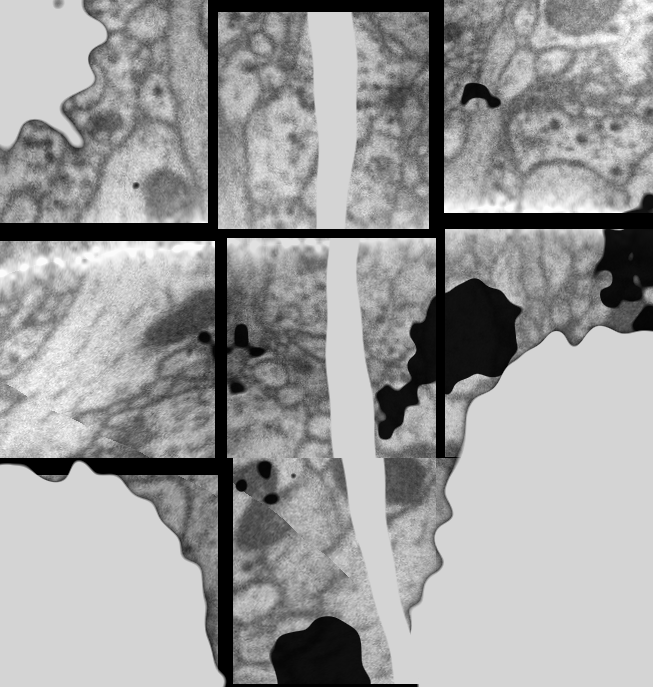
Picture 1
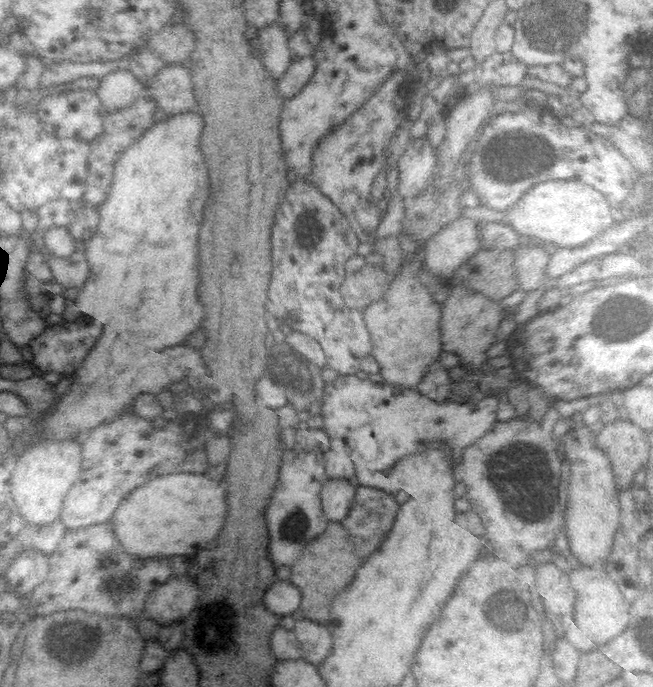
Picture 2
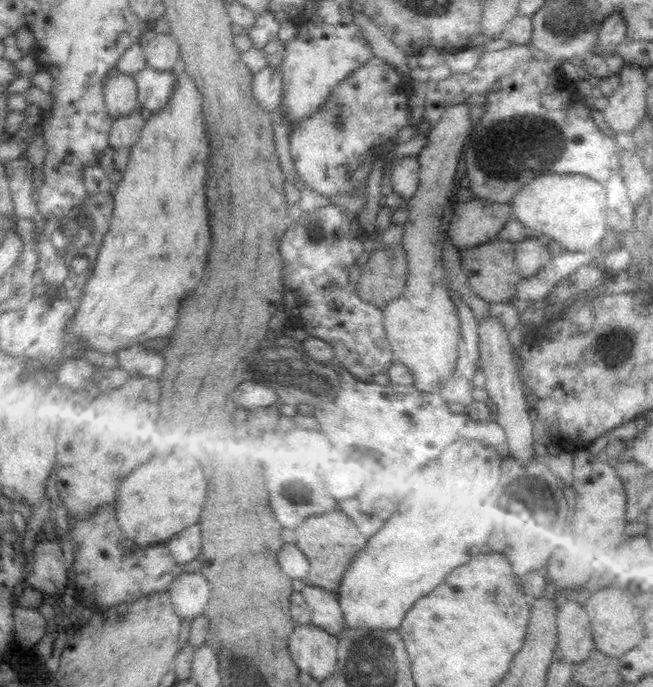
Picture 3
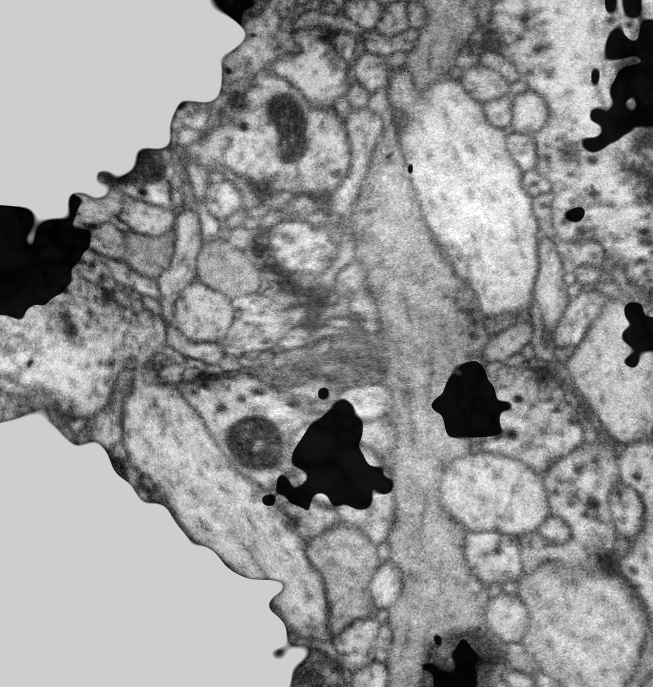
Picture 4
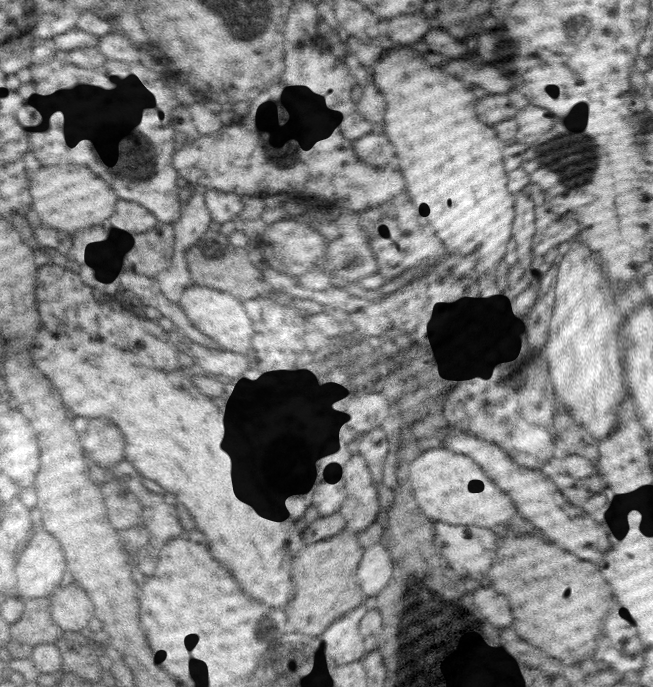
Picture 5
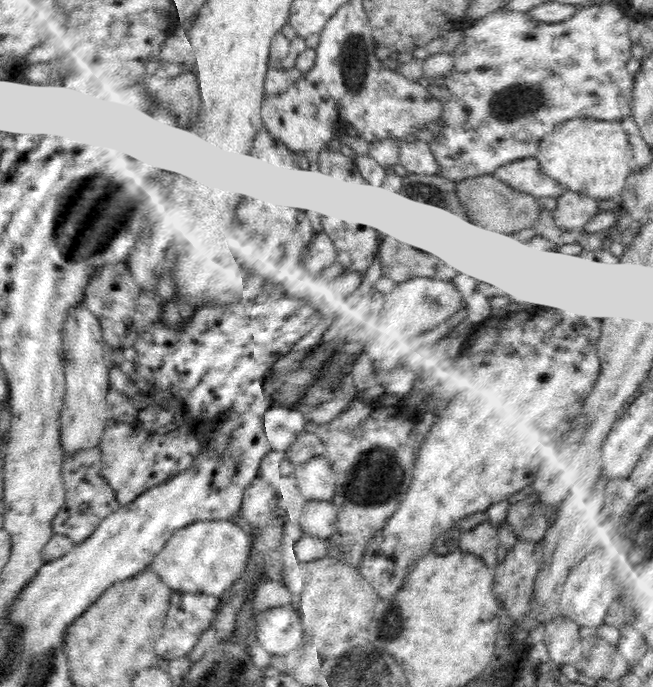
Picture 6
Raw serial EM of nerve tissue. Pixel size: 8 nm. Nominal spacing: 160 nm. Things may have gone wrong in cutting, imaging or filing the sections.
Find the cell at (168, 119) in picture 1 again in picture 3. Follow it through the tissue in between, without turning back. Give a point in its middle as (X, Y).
(154, 90)

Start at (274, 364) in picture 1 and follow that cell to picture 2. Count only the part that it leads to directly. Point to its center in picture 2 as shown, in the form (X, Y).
(269, 394)

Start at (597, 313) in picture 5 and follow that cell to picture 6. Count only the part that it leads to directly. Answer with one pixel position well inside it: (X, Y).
(85, 412)

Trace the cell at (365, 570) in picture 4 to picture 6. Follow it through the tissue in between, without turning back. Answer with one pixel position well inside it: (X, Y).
(332, 609)

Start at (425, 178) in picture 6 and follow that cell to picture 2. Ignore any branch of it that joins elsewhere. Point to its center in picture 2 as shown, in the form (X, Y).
(358, 291)

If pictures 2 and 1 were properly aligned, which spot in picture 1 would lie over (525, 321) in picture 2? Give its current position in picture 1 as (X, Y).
(552, 323)

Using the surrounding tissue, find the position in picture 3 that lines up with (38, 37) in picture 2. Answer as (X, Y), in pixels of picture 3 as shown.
(53, 41)

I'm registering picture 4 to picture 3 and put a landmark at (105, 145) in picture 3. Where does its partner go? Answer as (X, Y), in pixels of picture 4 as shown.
(548, 152)

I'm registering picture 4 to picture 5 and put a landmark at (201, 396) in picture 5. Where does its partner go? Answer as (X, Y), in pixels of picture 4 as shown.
(174, 382)

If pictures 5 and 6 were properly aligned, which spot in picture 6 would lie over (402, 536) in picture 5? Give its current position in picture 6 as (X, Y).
(243, 609)

